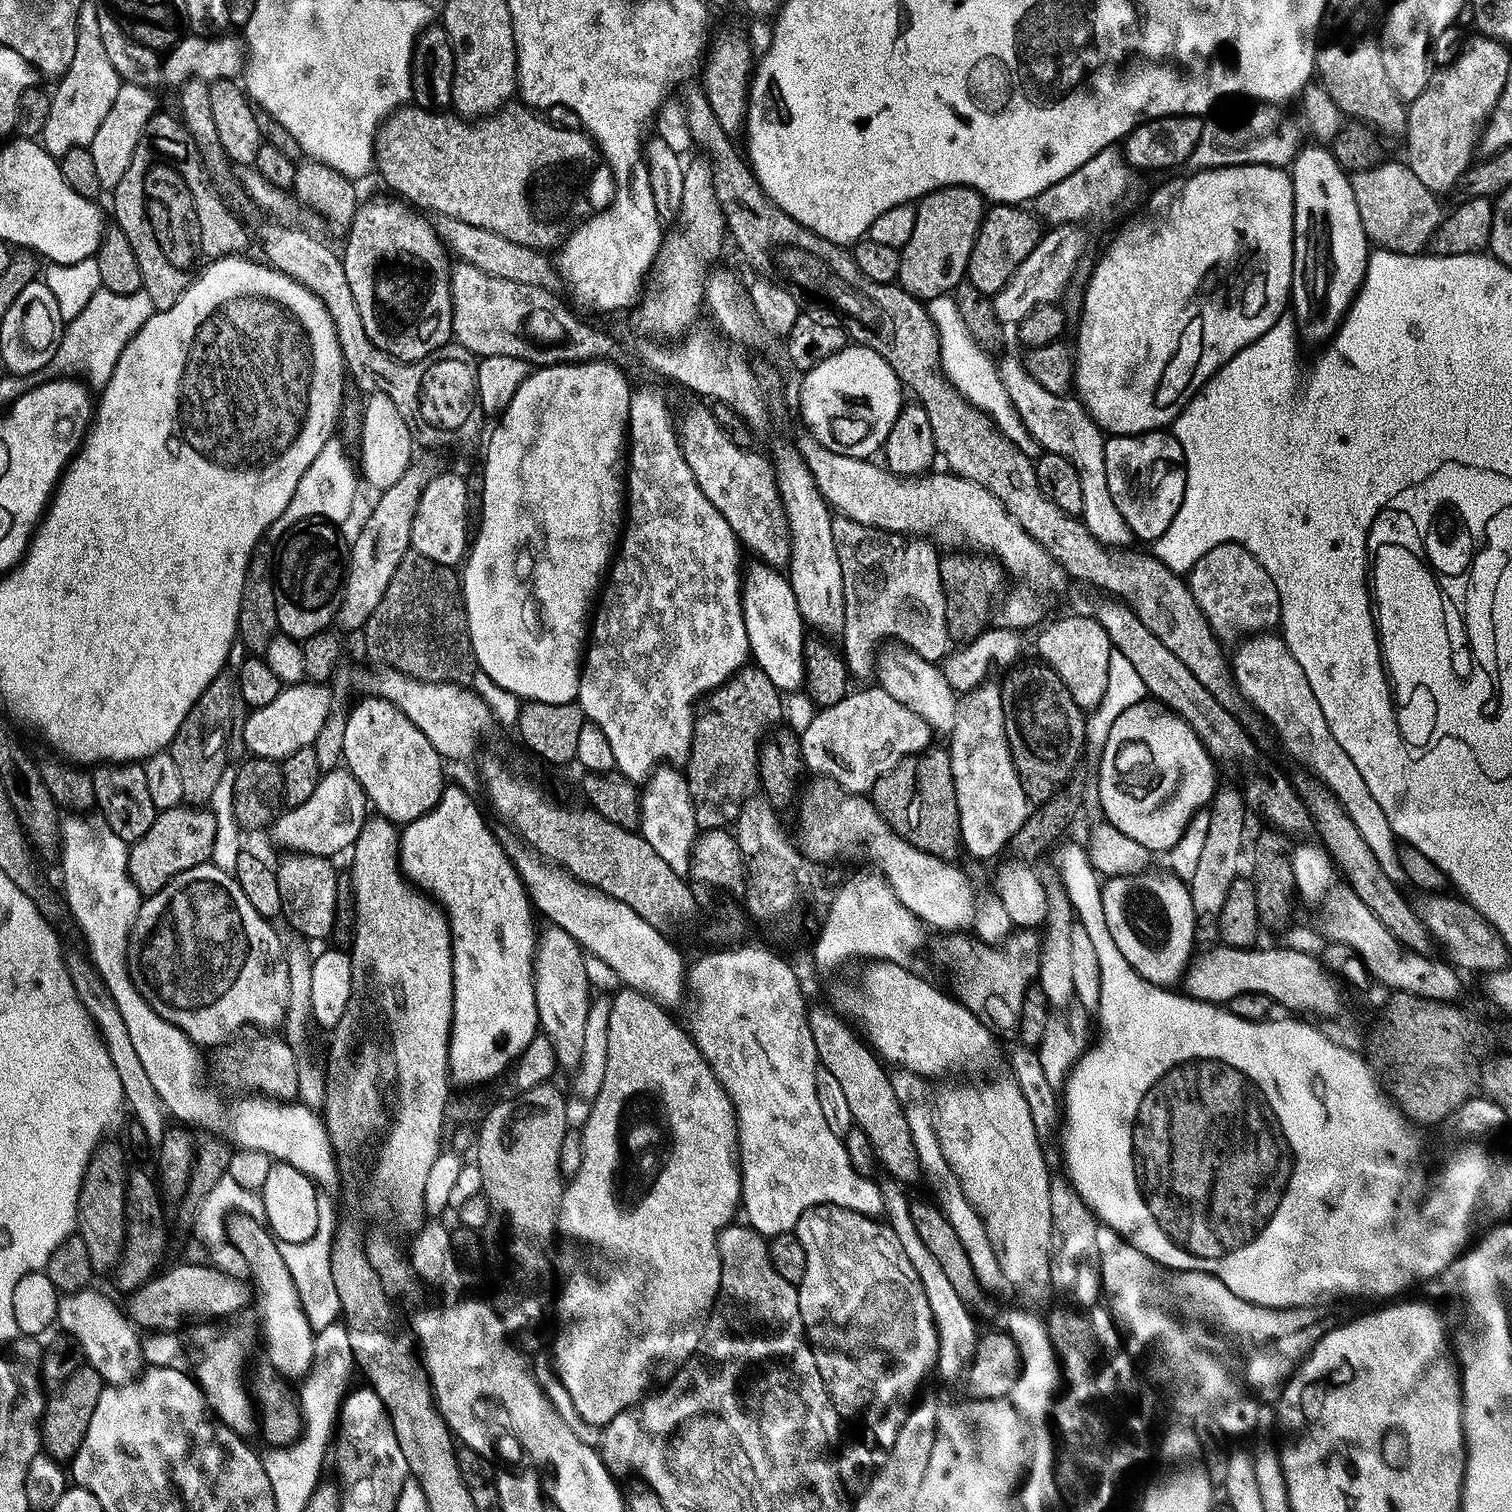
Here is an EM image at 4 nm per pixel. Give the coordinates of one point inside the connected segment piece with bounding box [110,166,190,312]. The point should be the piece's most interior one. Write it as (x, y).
(163, 282)

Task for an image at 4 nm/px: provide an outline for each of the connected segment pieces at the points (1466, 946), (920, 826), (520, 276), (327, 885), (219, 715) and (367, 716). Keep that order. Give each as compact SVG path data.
M1424 894L1419 897L1421 900L1417 899L1414 904L1416 913L1422 918L1422 922L1428 933L1432 935L1433 941L1439 947L1440 944L1444 947L1445 954L1443 953L1443 955L1457 969L1463 970L1465 973L1468 971L1487 974L1509 967L1510 950L1498 934L1498 930L1494 930L1494 926L1490 926L1486 917L1478 914L1478 910L1474 910L1474 906L1467 900L1456 894L1448 895Z
M929 746L898 762L898 766L874 782L870 799L878 814L910 846L947 862L961 847L958 798L954 794L950 758L943 747Z
M440 218L435 221L435 230L444 241L449 253L465 264L473 264L494 278L509 279L511 282L551 285L554 280L554 268L547 255L535 248L524 248L518 242L510 242L502 238L502 234L494 234L490 230L482 230L478 226L470 226L466 222L458 222L454 218Z
M288 854L281 864L277 863L275 865L276 877L278 878L278 898L280 899L280 911L282 913L283 919L288 919L288 924L296 932L301 932L308 940L328 940L332 935L332 927L336 925L336 874L337 869L332 868L333 861L326 856L306 856L303 854Z
M221 674L199 695L190 713L182 720L178 734L169 744L168 751L178 765L181 775L183 801L190 806L204 806L228 763L228 733L226 726L232 722L232 704L236 702L236 687L233 677Z
M365 695L364 701L361 704L353 703L348 713L348 721L346 722L346 736L343 739L343 763L346 765L352 777L362 786L365 796L368 798L368 803L379 815L391 820L393 824L397 826L403 826L409 824L412 820L417 820L422 814L426 814L435 804L440 801L440 793L444 791L446 787L446 781L444 781L444 772L440 769L442 765L442 757L438 754L438 750L434 750L434 746L430 746L430 738L426 738L422 734L422 730L418 730L418 726L414 726L414 722L410 722L402 710L398 710L390 702L386 702L381 696Z

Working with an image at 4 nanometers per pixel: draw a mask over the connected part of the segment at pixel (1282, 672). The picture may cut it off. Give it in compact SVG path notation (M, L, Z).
M1256 634L1239 641L1241 644L1237 646L1236 653L1231 653L1230 656L1230 667L1236 687L1240 689L1245 701L1255 711L1257 708L1264 715L1265 722L1276 731L1281 746L1298 763L1312 764L1311 775L1343 802L1350 822L1354 822L1366 846L1374 850L1378 866L1386 870L1386 878L1403 881L1404 871L1398 862L1398 841L1390 822L1386 822L1386 814L1382 814L1382 806L1374 802L1370 786L1366 786L1362 774L1358 774L1358 766L1350 762L1350 754L1346 754L1346 750L1338 746L1334 734L1330 734L1326 714L1322 714L1322 706L1318 706L1314 690L1310 690L1310 682L1306 682L1302 666L1298 666L1284 639L1279 635L1272 635L1276 634Z

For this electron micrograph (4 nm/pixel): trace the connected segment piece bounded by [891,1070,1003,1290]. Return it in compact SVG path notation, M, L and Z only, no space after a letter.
M903 1070L897 1071L891 1077L892 1089L894 1094L904 1105L904 1117L910 1126L912 1135L912 1145L916 1151L916 1157L920 1160L920 1167L925 1177L930 1176L932 1186L935 1189L935 1203L943 1213L947 1221L954 1228L955 1234L959 1241L962 1242L963 1249L966 1250L967 1257L970 1258L971 1268L980 1284L985 1288L994 1288L1003 1283L1002 1272L999 1267L997 1251L993 1247L991 1240L985 1230L985 1224L982 1217L975 1210L974 1206L969 1203L961 1190L961 1184L958 1178L951 1172L951 1168L942 1154L942 1148L936 1141L936 1126L934 1123L933 1105L924 1101L924 1084L925 1081L912 1072Z

